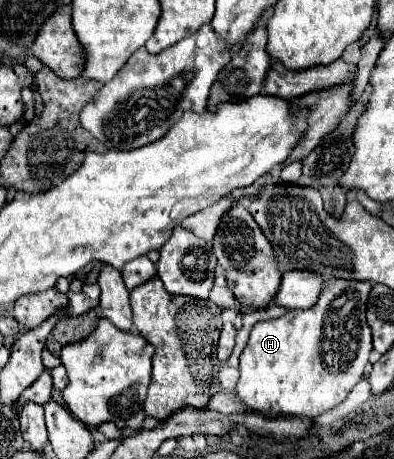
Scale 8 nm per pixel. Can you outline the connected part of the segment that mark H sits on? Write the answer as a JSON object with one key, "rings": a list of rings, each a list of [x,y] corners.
{"rings":[[[332,278],[322,282],[322,294],[312,308],[288,310],[284,316],[274,320],[258,322],[252,332],[248,346],[240,354],[240,378],[236,392],[240,400],[258,412],[272,414],[294,414],[316,418],[326,410],[342,404],[352,386],[364,376],[372,348],[372,334],[366,322],[366,302],[372,290],[370,282]]]}

